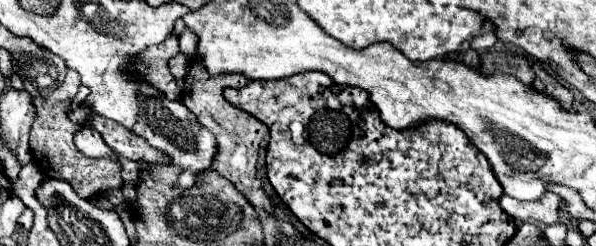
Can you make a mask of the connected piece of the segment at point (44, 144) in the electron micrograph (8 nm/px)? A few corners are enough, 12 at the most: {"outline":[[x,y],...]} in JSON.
{"outline":[[65,82],[36,109],[29,146],[43,176],[77,178],[97,188],[119,186],[121,166],[87,158],[68,119],[81,86]]}

